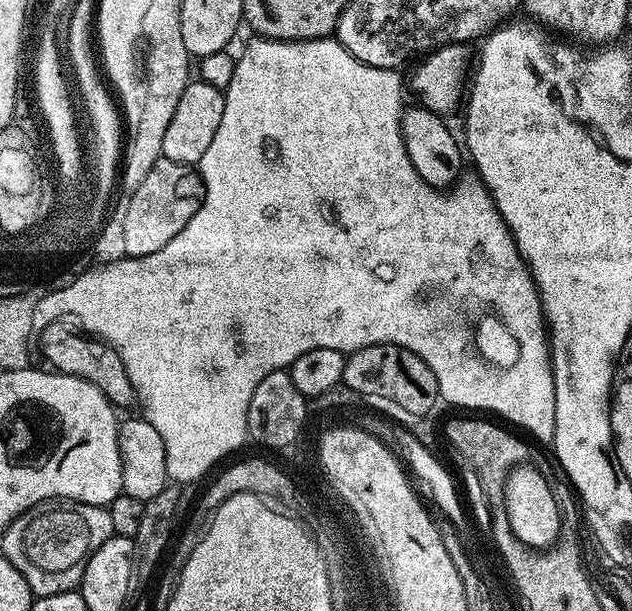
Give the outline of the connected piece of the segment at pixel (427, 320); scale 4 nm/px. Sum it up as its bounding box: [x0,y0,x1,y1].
[34,37,558,484]

